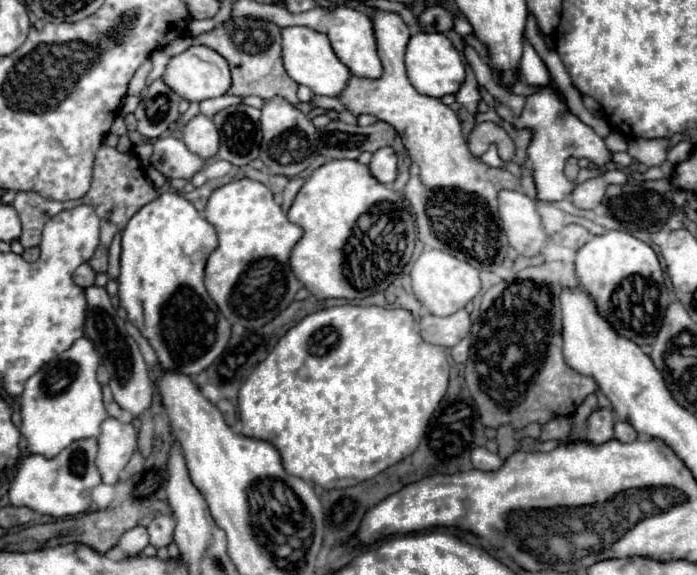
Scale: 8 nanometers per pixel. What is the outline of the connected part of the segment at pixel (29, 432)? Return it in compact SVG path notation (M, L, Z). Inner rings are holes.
M78 338L66 352L48 362L24 384L20 416L20 432L32 454L54 458L74 440L98 438L100 424L108 418L102 402L102 388L96 380L100 356L88 338Z

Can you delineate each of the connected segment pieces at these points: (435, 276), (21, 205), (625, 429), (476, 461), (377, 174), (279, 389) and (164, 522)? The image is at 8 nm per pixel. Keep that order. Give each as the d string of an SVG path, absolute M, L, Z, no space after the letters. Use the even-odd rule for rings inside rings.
M426 250L410 270L412 292L434 316L450 316L464 308L480 292L478 270L442 250Z
M18 192L18 196L12 202L12 206L18 212L20 222L22 222L20 244L24 248L38 246L40 244L40 234L42 234L42 228L44 228L44 222L50 216L62 212L62 210L58 210L58 202L46 200L38 192Z
M616 422L614 438L620 440L620 442L632 442L632 440L638 438L638 434L636 434L636 430L628 422Z
M484 446L474 448L472 454L470 454L470 460L472 460L472 464L474 464L476 470L486 470L486 472L488 470L498 470L504 464L504 460L498 454L486 450Z
M390 146L380 148L378 152L372 154L372 160L368 164L370 174L382 182L382 184L392 184L398 176L398 158L396 152Z
M336 306L328 310L320 310L314 314L308 314L304 320L300 320L294 328L290 328L274 346L274 350L262 360L256 370L248 376L244 386L238 392L238 410L240 410L240 422L242 422L242 434L250 438L260 438L266 442L272 442L280 456L286 472L290 476L298 476L306 482L318 484L326 490L332 488L348 488L356 486L362 480L374 478L382 470L398 464L400 460L408 458L420 444L426 426L430 422L432 412L438 408L442 396L446 394L448 388L448 358L444 348L428 344L422 340L418 332L418 322L412 318L410 312L398 310L398 308L378 308L378 306Z
M156 516L148 524L148 534L150 534L150 544L156 548L168 546L172 542L174 534L174 518L172 516Z

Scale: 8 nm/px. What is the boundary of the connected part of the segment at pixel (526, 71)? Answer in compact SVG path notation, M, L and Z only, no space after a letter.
M524 38L524 54L520 60L520 74L528 84L538 84L538 86L550 84L550 74L544 62L540 60L540 56L536 54L536 50L532 48L532 44L526 38Z

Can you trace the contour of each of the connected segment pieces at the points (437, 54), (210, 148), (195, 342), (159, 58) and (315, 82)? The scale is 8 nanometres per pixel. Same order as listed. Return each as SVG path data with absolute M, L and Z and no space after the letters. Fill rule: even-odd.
M418 32L410 36L406 46L406 74L412 86L426 96L442 98L444 94L456 94L464 82L464 64L460 52L454 48L448 36L440 32Z
M196 114L192 120L186 122L182 130L182 140L190 148L190 152L208 160L218 152L220 138L218 130L214 128L214 122L204 114Z
M160 192L158 198L144 204L122 230L118 276L120 306L126 310L128 320L148 340L164 372L178 372L194 378L224 352L230 340L230 322L222 316L204 288L204 266L216 244L218 238L214 226L178 192Z
M154 50L154 52L152 52L152 56L150 56L150 60L152 60L154 68L152 68L150 76L146 78L146 82L148 82L148 84L152 84L156 78L160 78L160 76L164 74L164 68L166 68L166 62L168 62L168 56L166 56L162 50Z
M304 26L282 28L282 58L284 58L284 68L290 74L290 78L296 80L298 84L308 86L316 96L336 98L346 88L352 76L352 72L336 58L328 38Z

